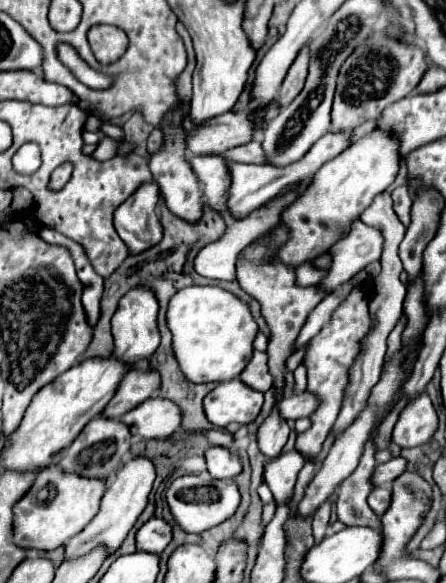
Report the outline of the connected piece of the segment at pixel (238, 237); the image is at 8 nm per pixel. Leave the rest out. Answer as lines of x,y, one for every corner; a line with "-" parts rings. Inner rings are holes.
303,182
295,192
291,192
291,194
287,194
287,196
271,202
267,208
255,210
255,214
251,214
247,220
243,218
241,222
231,222
219,240
215,240
215,242
211,242
211,244
207,244
205,248
199,250
199,254
195,256
195,272
201,274
201,276
205,276
205,278
211,278
211,280
227,280
227,282
235,280
235,262
237,262
239,252
241,252
247,244
251,244
259,234
263,234
263,230
273,228
273,226
277,224
277,220
279,220
279,212
281,212
287,204
291,204
291,202
301,194
301,190
303,190
305,186
307,186
307,182

